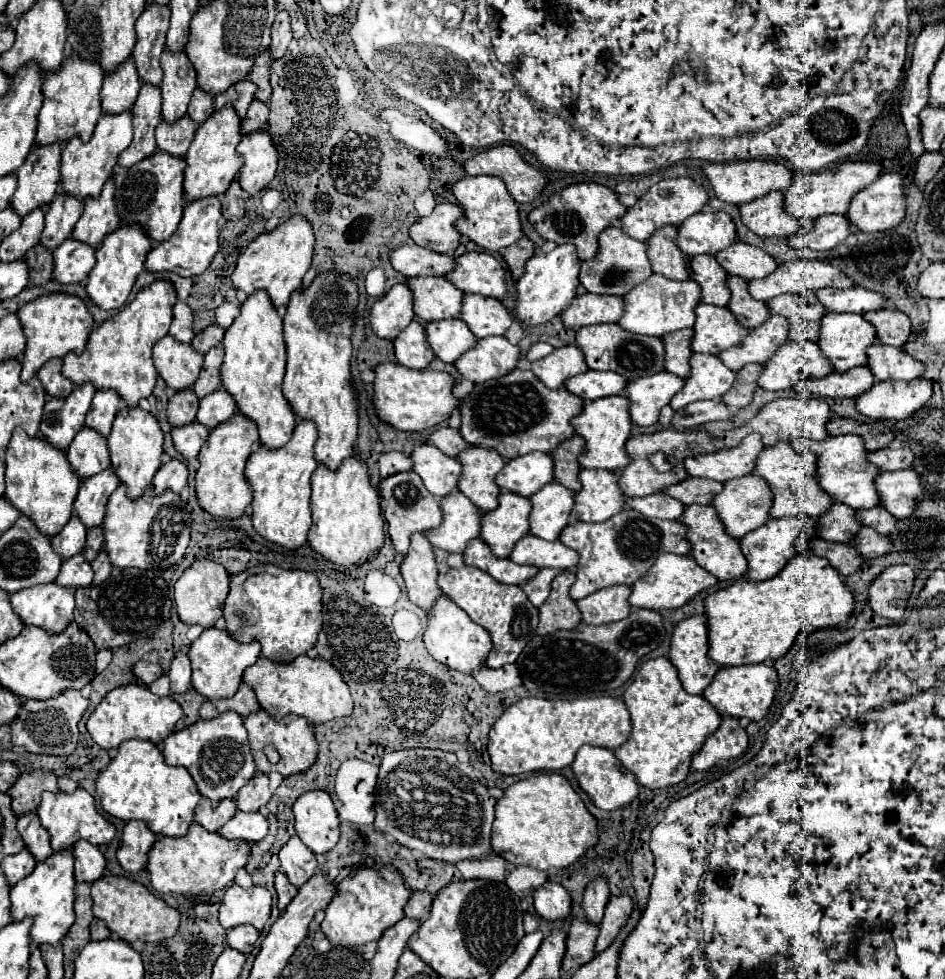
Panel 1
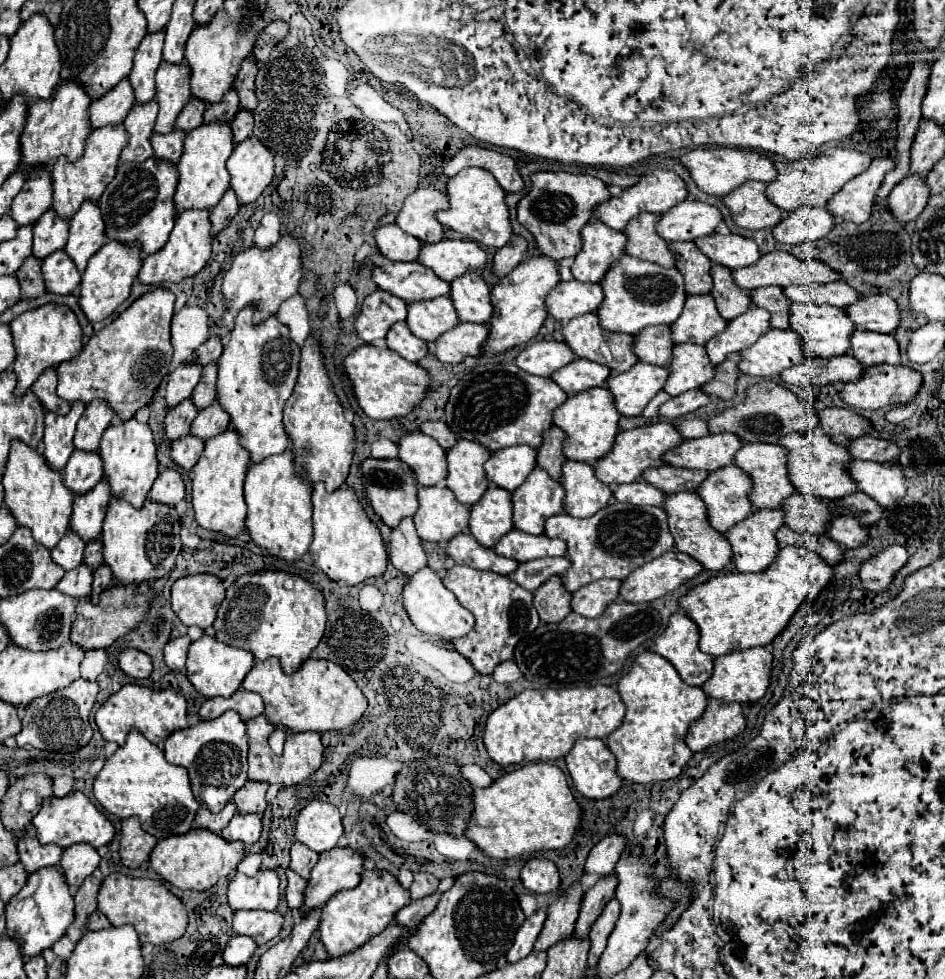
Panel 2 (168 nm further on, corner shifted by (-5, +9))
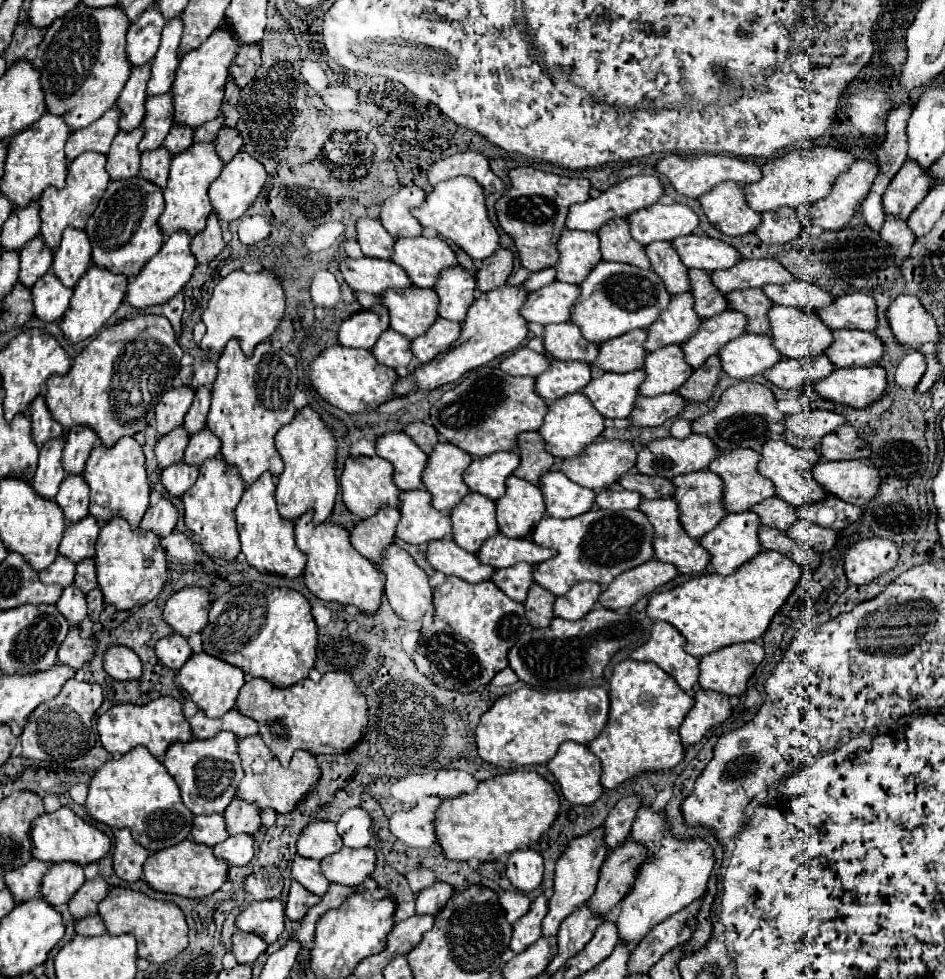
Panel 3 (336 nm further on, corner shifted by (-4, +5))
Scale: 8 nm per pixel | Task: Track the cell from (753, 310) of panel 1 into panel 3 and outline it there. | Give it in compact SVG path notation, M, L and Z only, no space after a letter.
M690 270L688 274L692 296L694 296L694 310L700 318L712 318L726 310L724 294L712 286L710 274L704 270Z

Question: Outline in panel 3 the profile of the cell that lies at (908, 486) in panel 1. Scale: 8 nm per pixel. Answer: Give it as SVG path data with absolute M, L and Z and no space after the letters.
M848 460L848 462L818 462L812 472L810 472L816 484L820 484L824 488L826 494L840 498L844 502L856 504L856 506L864 506L866 502L870 502L870 498L874 498L878 494L878 486L880 486L880 476L878 470L874 466L868 466L864 460Z

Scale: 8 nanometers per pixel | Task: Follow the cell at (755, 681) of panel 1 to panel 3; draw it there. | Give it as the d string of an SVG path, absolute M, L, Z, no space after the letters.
M758 642L730 644L700 658L700 686L728 696L742 696L756 666L764 658Z

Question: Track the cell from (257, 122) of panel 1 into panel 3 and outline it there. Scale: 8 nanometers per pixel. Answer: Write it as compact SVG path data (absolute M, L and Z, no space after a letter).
M222 126L216 138L216 154L220 156L220 160L228 164L234 158L234 154L240 150L240 146L242 146L242 136L238 134L238 130Z

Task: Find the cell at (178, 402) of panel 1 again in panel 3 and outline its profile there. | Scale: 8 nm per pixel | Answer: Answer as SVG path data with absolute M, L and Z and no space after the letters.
M178 426L178 430L172 430L166 438L160 438L154 448L158 468L164 470L164 468L180 462L184 458L186 446L188 446L188 438L186 438L186 430L182 430L182 426Z

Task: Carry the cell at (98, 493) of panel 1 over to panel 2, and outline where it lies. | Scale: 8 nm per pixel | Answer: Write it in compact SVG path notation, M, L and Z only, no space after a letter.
M101 478L95 488L85 494L79 494L73 504L71 514L71 530L75 530L85 542L97 538L101 534L103 518L107 512L107 504L111 500L111 486L107 486L107 478Z

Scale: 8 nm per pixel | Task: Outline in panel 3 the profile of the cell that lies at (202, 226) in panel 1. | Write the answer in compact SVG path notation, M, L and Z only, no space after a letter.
M176 232L172 234L164 246L160 248L160 252L146 262L146 266L140 270L140 274L136 278L128 280L128 292L126 292L126 302L138 310L144 310L148 306L158 306L164 304L168 300L174 298L174 294L178 294L184 284L190 280L194 268L196 268L196 260L190 252L190 236L186 232Z

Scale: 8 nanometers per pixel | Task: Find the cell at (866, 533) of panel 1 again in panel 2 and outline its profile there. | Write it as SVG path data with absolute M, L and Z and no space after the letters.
M839 516L827 526L827 536L841 546L845 544L847 548L857 548L869 540L869 528L861 526L851 516Z

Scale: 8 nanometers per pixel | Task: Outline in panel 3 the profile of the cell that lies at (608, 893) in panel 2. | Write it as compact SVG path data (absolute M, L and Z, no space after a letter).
M628 836L622 846L608 852L608 858L600 870L596 892L588 906L598 914L610 914L610 910L614 910L622 898L626 898L626 892L634 886L636 872L644 860L646 846L640 846L632 836Z

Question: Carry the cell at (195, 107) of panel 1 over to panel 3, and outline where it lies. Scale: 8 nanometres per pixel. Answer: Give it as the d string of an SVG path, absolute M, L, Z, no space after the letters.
M174 126L168 134L168 138L162 142L164 148L168 148L168 152L172 156L188 150L192 146L192 128L188 126Z

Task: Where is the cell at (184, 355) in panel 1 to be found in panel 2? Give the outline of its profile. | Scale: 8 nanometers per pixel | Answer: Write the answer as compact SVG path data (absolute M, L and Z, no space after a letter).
M183 362L169 374L167 396L165 396L169 406L179 404L181 400L185 400L193 394L193 388L197 386L197 382L201 378L201 370L203 370L203 366L197 364L197 362L195 364Z

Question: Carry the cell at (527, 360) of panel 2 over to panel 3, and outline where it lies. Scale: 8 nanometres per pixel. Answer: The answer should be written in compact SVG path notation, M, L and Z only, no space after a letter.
M516 348L510 356L500 362L500 370L510 376L538 376L550 366L548 356L538 354L530 348Z

